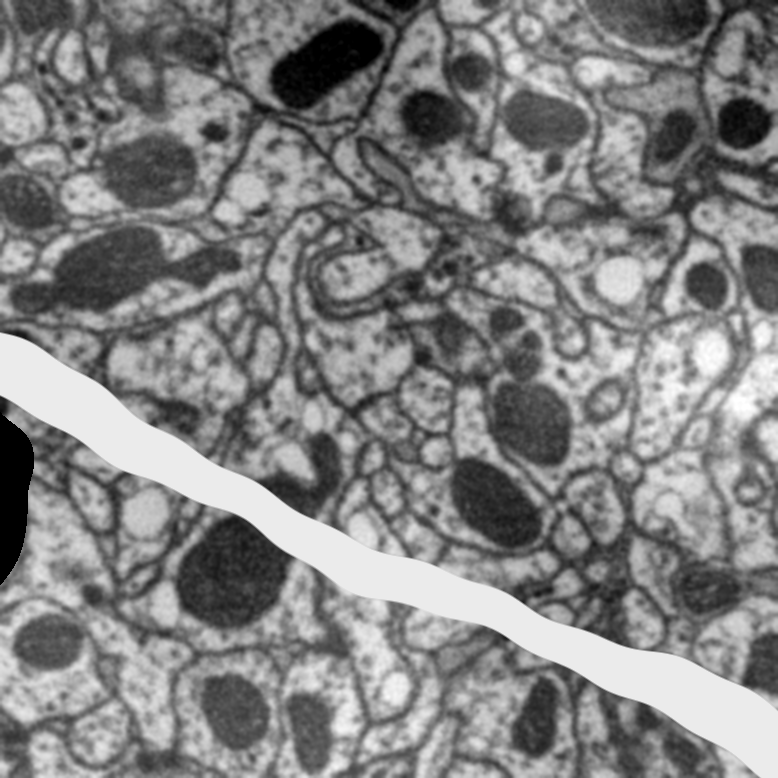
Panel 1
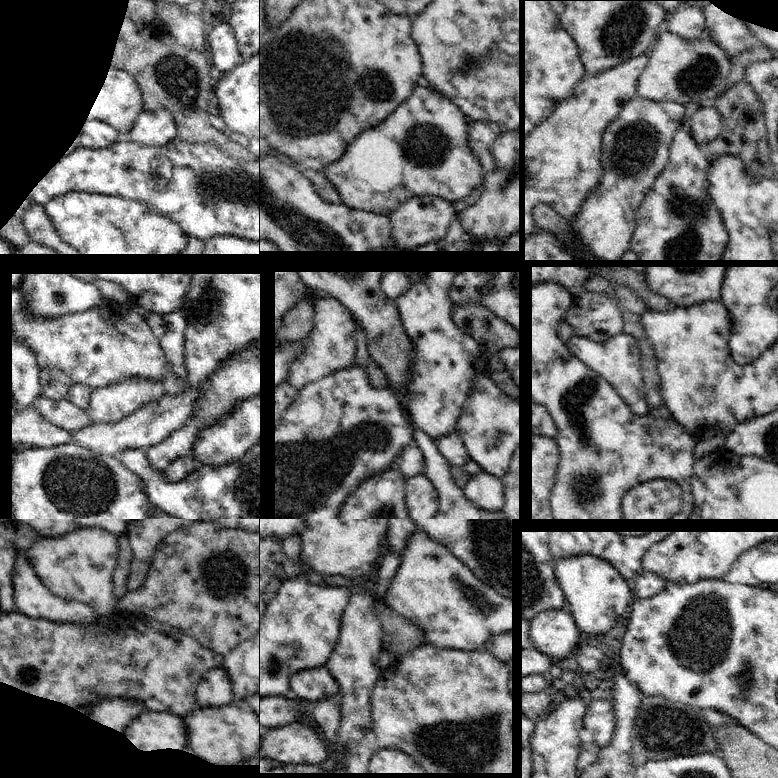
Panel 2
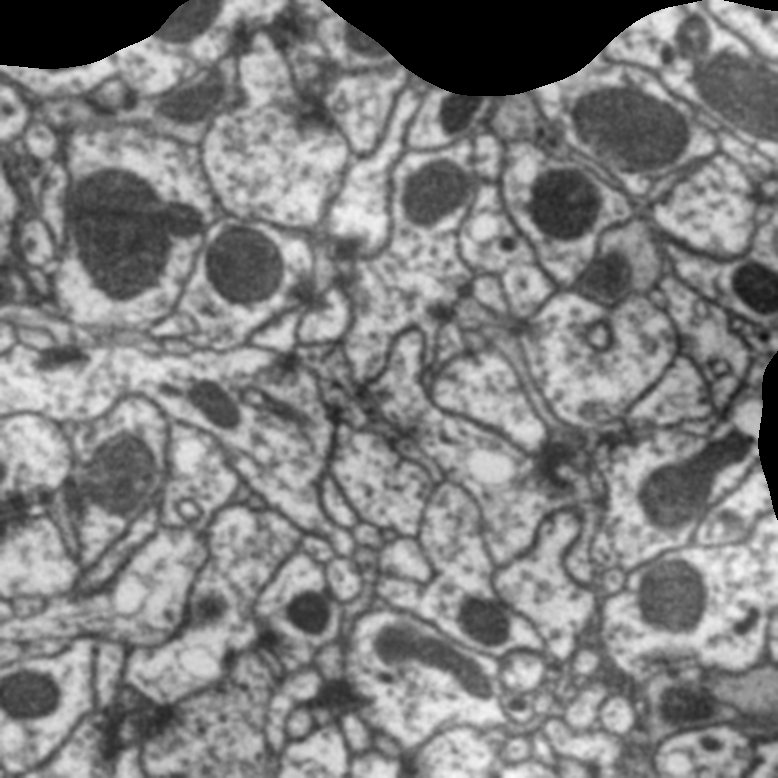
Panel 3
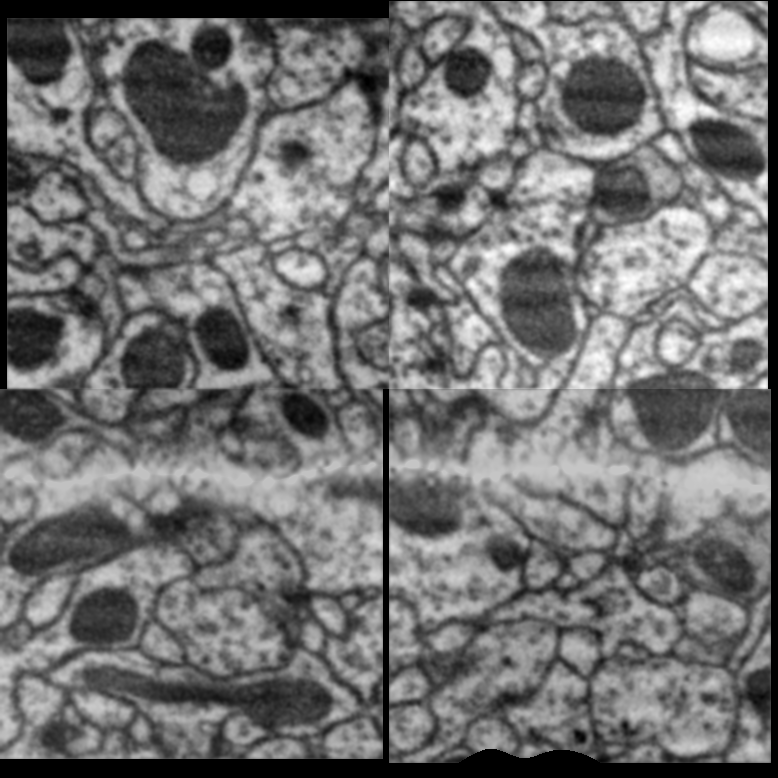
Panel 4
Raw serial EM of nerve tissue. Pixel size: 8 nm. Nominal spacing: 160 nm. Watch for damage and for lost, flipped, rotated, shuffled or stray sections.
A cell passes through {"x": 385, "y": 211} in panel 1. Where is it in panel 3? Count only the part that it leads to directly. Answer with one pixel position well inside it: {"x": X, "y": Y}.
{"x": 517, "y": 491}

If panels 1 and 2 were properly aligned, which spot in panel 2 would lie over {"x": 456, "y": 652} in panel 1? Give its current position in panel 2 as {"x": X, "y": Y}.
{"x": 428, "y": 632}

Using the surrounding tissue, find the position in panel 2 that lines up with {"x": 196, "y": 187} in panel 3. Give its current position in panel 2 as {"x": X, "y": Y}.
{"x": 406, "y": 54}

